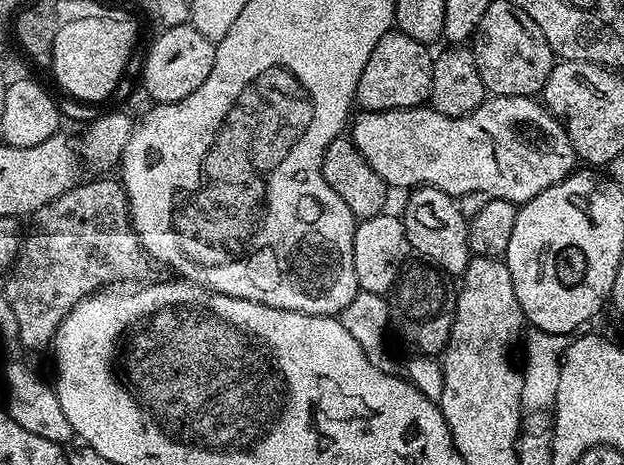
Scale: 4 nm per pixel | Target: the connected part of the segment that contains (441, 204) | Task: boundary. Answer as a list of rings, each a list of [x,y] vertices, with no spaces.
[[[418,186],[408,192],[409,200],[405,203],[405,232],[410,248],[417,251],[422,260],[440,269],[446,276],[459,277],[467,269],[471,252],[469,247],[469,224],[459,213],[454,196],[443,193],[434,187]]]

